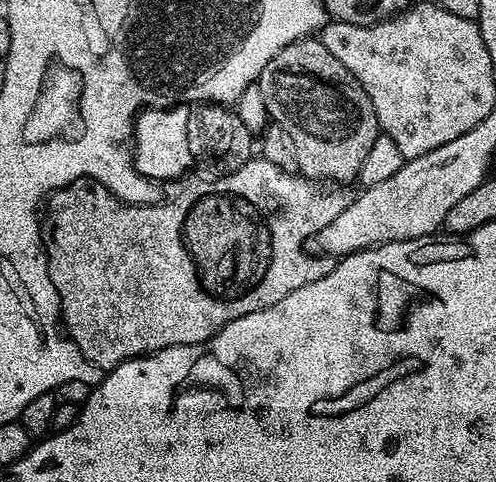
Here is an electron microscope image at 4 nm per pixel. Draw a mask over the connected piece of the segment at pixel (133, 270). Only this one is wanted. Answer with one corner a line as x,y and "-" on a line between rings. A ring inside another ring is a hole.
262,159
249,160
237,171
216,176
214,179
216,181
191,181
172,201
167,199
158,205
129,205
113,196
104,185
97,183
92,177
79,177
73,183
62,186
50,194
46,202
47,217
45,213
41,221
49,279
53,279
53,287
57,287
59,311
66,336
74,341
76,347
85,355
85,359
89,359
99,369
110,371
129,359
147,357
165,347
199,345
220,333
233,319
241,319
241,315
273,307
273,303
297,291
297,287
305,287
305,283
317,283
317,279
333,271
336,258
308,253
305,246
314,233
325,227
325,223
333,223
333,219
337,219
337,215
341,215
341,211
349,207
352,194
343,190
346,188
319,190
314,180
298,172
285,171

